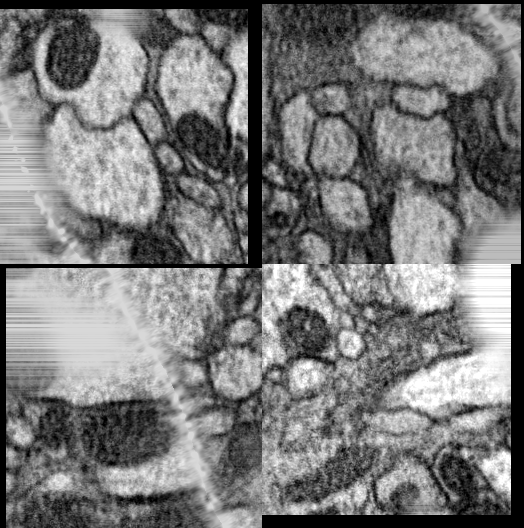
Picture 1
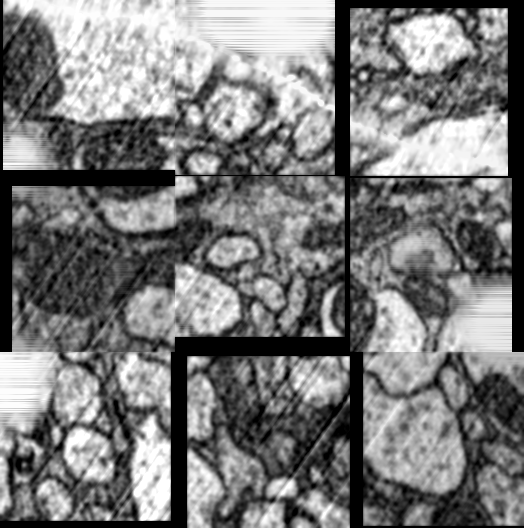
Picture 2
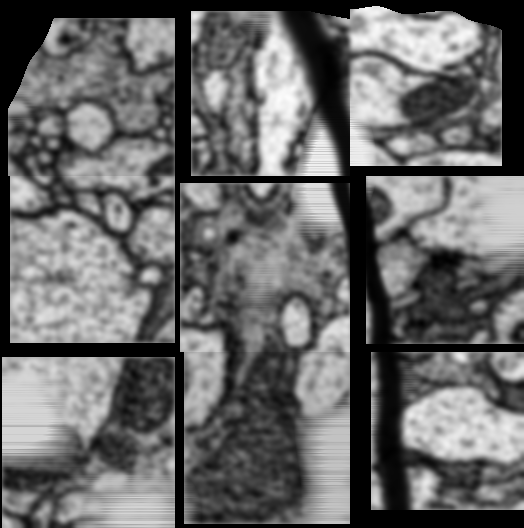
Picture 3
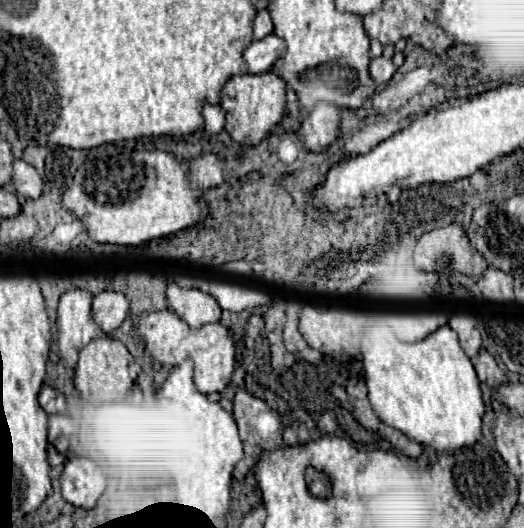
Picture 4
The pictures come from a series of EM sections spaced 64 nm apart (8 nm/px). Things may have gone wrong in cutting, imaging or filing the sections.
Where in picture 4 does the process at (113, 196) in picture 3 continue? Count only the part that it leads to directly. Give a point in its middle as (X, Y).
(263, 56)

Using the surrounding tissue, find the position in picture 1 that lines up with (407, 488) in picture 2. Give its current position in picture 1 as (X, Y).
(105, 224)

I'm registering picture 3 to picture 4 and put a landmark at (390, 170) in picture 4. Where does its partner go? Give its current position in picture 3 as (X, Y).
(281, 146)

